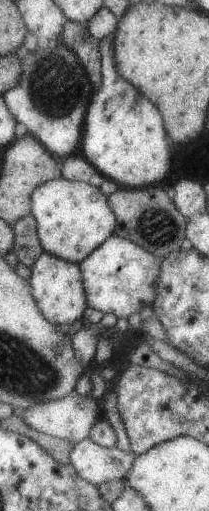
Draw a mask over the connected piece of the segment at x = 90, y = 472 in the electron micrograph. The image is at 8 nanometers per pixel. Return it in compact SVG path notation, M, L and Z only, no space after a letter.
M87 437L75 444L71 464L81 478L99 487L103 482L125 480L136 454L115 447L104 447Z

